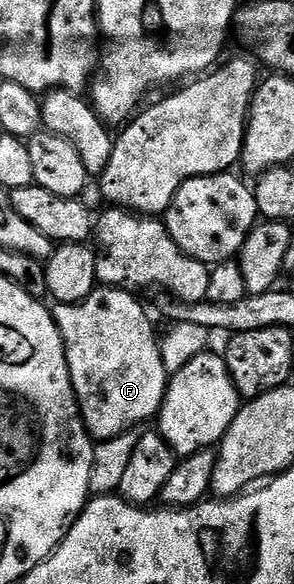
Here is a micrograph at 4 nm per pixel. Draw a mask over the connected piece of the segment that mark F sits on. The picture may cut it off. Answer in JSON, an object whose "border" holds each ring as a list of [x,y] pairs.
{"border":[[[98,288],[81,302],[52,307],[53,318],[57,321],[65,345],[69,375],[77,397],[77,407],[81,410],[81,419],[90,435],[97,440],[119,436],[124,430],[134,429],[141,424],[137,422],[145,422],[149,417],[150,421],[160,411],[171,377],[163,364],[159,334],[153,331],[148,312],[133,298],[136,297],[128,290]]]}

